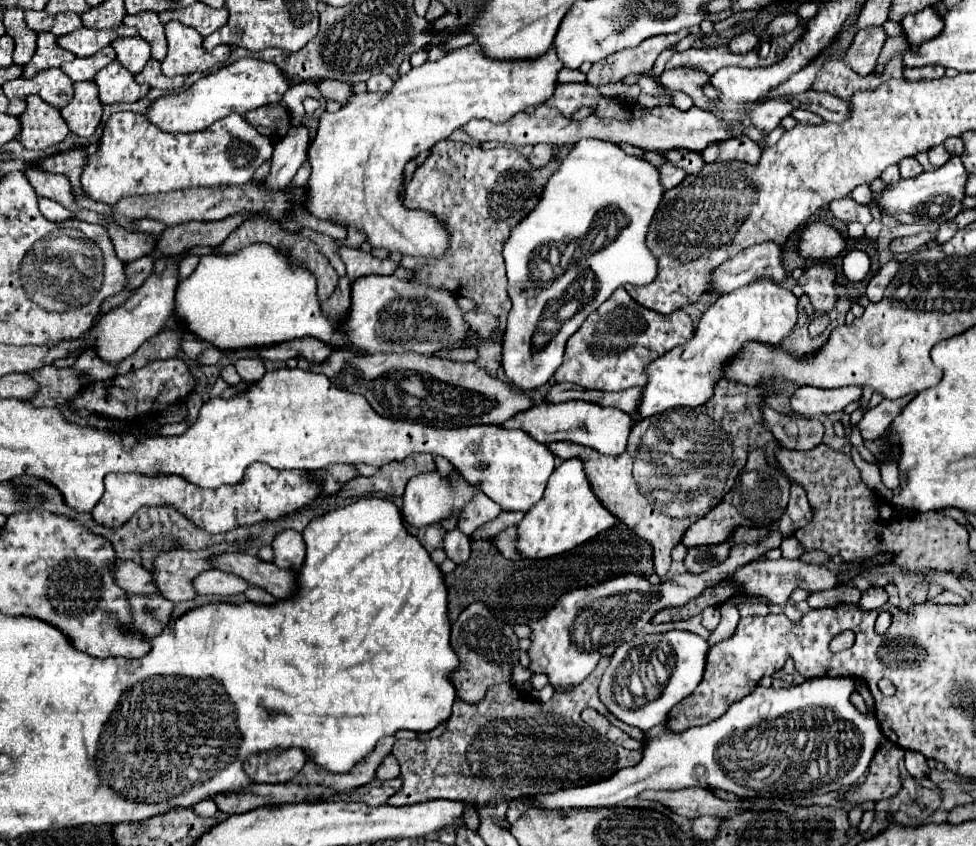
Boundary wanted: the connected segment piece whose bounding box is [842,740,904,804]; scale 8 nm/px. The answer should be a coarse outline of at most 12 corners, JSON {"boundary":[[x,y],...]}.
{"boundary":[[882,742],[866,780],[844,792],[852,804],[892,798],[900,790],[904,750]]}

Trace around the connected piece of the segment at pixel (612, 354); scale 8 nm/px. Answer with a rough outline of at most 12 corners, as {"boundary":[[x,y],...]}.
{"boundary":[[624,288],[570,336],[556,382],[646,386],[646,364],[694,336],[684,312]]}

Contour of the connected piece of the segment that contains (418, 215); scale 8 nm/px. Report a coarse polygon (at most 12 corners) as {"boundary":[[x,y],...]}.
{"boundary":[[474,44],[324,112],[308,212],[438,258],[404,166],[472,118],[546,102],[562,70]]}

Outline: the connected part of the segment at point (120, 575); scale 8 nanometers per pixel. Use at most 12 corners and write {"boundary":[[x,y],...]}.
{"boundary":[[136,562],[114,564],[114,578],[128,594],[156,594],[152,574]]}

